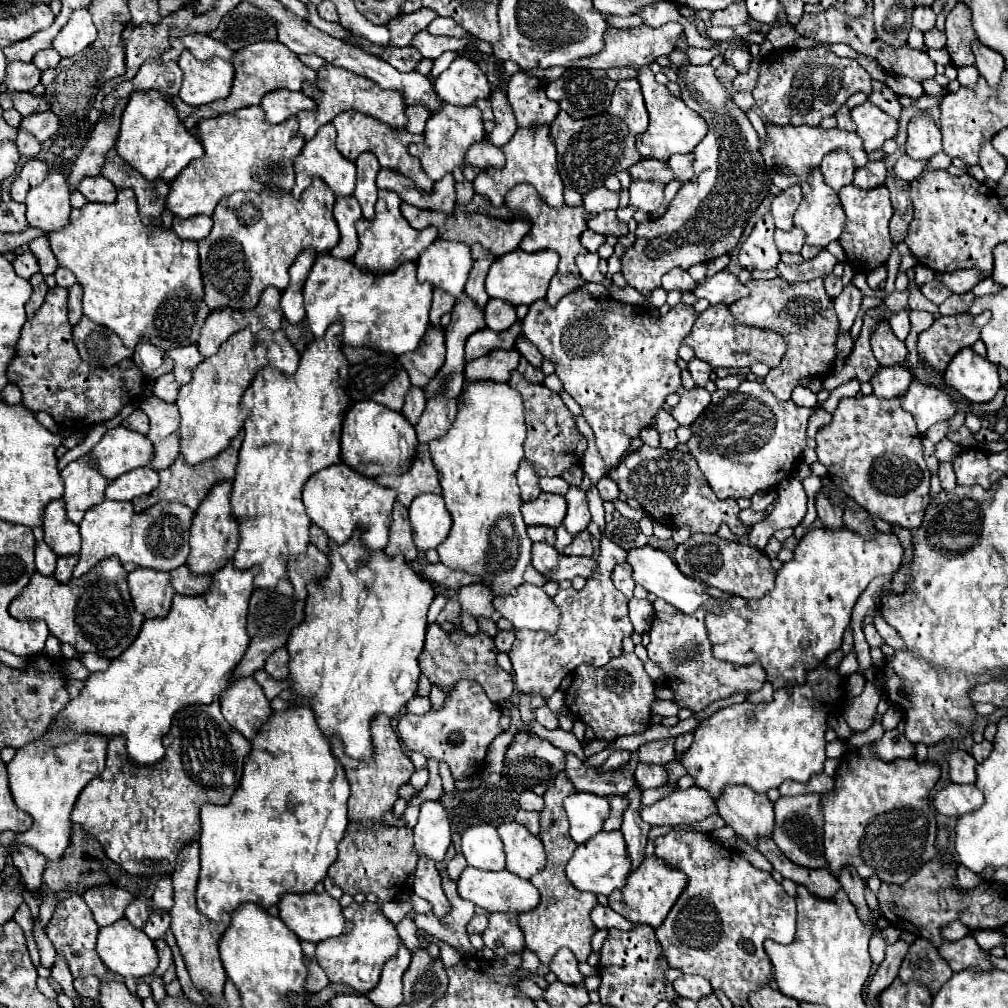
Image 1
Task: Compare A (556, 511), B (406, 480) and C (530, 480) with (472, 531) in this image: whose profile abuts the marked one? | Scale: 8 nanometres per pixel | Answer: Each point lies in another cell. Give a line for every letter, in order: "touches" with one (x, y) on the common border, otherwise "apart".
A: touches (522, 515)
B: touches (437, 472)
C: touches (517, 482)

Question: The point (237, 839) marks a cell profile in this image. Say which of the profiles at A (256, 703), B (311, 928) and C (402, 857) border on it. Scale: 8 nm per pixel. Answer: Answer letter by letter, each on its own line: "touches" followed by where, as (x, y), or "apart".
A: touches (261, 727)
B: touches (293, 893)
C: touches (337, 851)

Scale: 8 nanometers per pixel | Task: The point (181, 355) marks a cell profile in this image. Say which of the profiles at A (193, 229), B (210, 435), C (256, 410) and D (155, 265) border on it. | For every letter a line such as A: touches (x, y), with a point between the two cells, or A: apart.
A: apart
B: touches (191, 374)
C: apart
D: touches (181, 347)

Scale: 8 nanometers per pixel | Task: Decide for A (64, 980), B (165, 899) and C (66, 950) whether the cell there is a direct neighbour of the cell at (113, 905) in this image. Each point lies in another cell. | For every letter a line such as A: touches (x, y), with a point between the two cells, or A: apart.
A: apart
B: apart
C: touches (90, 910)

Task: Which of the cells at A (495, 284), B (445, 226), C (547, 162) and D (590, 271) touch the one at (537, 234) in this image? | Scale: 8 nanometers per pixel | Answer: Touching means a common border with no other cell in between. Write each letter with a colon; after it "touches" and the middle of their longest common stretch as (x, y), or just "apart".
A: touches (543, 250)
B: touches (526, 233)
C: touches (536, 192)
D: touches (575, 262)

